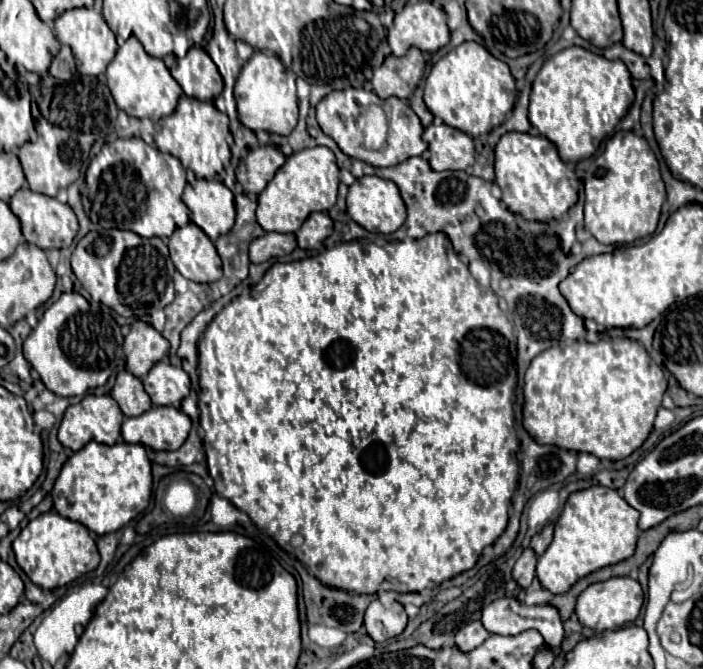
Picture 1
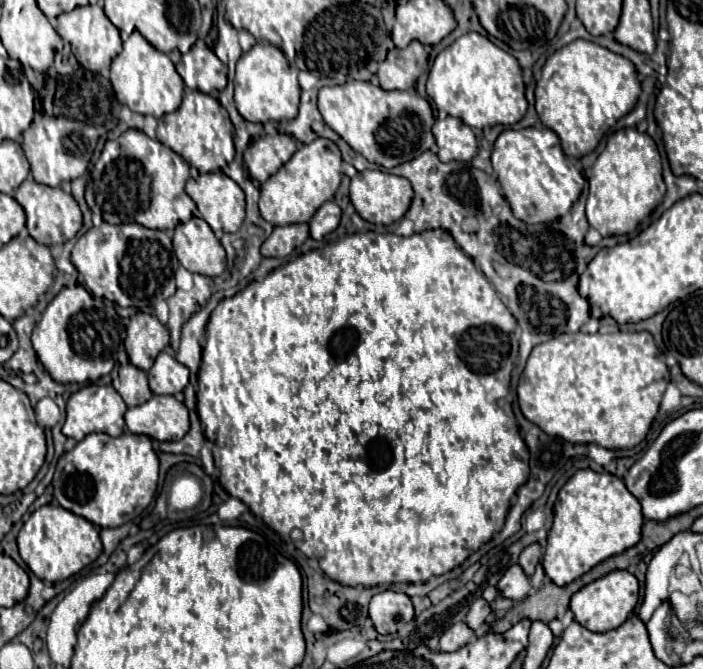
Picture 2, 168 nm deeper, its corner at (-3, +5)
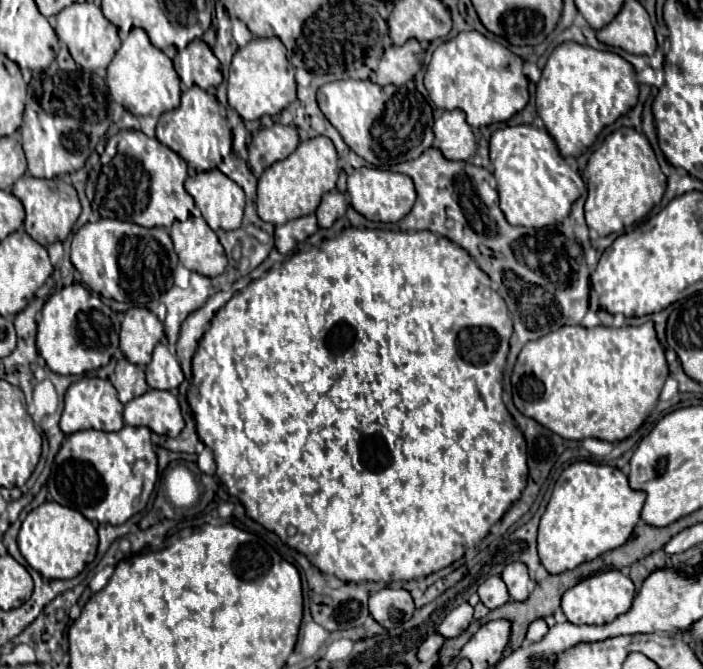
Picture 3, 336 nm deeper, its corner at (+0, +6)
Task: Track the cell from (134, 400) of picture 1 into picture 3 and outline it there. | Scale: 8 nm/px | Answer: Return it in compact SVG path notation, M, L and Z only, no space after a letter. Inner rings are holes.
M121 359L115 367L115 373L111 377L117 393L119 393L119 401L127 403L133 397L141 395L147 391L147 383L145 383L145 375L143 369L135 363L129 363L127 359Z

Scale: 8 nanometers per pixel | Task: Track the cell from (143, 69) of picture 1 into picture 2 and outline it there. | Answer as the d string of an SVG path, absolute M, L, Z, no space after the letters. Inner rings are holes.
M132 32L124 42L122 52L112 60L110 82L118 102L126 104L132 112L138 114L152 114L154 118L160 118L176 110L182 102L184 82L178 76L172 60L164 52L156 50L140 32Z

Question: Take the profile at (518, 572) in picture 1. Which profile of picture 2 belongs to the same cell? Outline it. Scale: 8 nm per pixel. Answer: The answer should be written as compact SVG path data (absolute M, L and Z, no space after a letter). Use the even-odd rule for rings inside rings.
M514 564L506 570L506 574L502 576L502 580L498 582L498 588L502 592L504 598L510 600L522 600L528 590L530 590L530 578L528 574L522 570L520 564Z

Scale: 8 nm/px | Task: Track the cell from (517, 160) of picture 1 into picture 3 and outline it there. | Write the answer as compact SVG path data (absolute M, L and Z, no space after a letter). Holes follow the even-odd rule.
M513 125L497 129L491 137L489 149L493 175L497 179L499 205L511 225L545 227L559 223L569 215L571 205L586 191L579 171L574 170L559 155L555 141L545 129L537 129L533 125ZM537 143L545 145L537 147Z

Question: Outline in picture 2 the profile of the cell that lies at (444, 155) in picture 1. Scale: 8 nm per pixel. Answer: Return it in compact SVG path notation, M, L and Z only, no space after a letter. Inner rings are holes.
M454 116L436 120L432 126L432 134L440 148L438 158L442 162L450 162L450 160L470 162L478 154L474 132L470 130L470 126L464 126Z

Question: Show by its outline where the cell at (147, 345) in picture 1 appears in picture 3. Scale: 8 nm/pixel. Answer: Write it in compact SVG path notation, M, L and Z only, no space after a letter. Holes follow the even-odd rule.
M131 307L125 311L119 339L121 351L131 363L145 367L151 361L155 345L163 337L163 323L157 319L155 313L143 307Z

